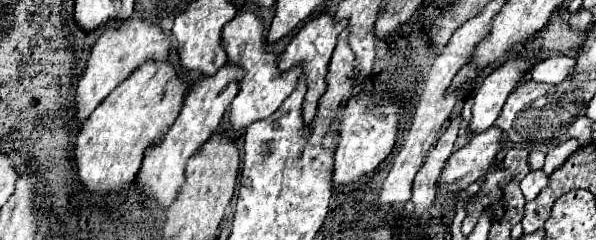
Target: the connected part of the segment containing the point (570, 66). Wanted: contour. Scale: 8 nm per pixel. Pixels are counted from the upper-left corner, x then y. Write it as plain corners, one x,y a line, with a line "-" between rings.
565,55
550,57
537,63
530,71
532,80
540,83
559,84
576,68
576,60

